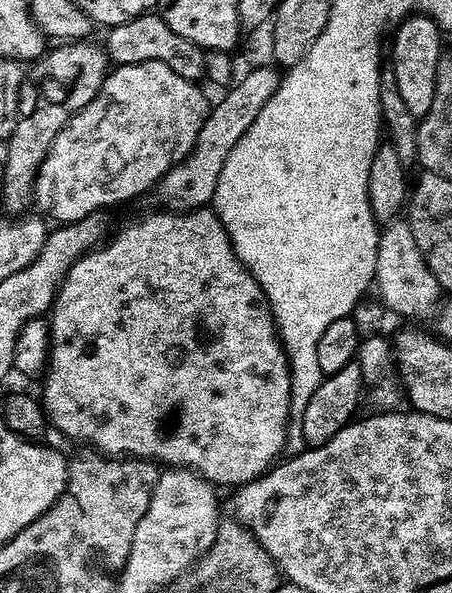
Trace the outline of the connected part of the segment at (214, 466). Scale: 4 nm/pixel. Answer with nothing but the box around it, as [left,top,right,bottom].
[41,209,291,488]

